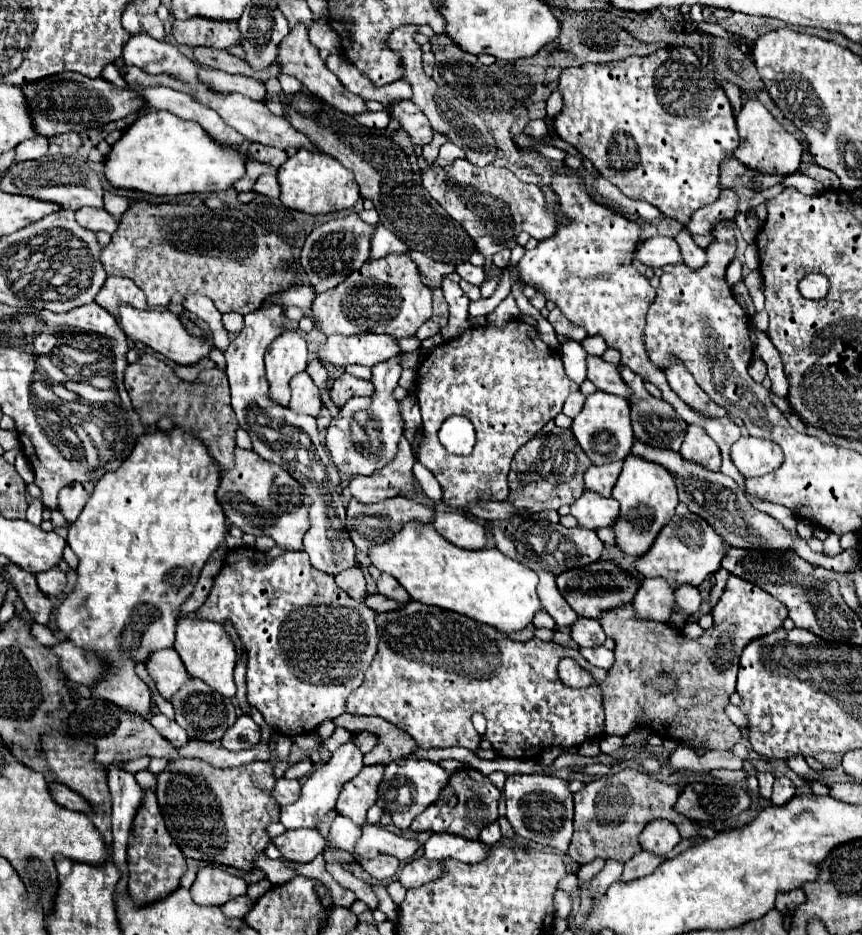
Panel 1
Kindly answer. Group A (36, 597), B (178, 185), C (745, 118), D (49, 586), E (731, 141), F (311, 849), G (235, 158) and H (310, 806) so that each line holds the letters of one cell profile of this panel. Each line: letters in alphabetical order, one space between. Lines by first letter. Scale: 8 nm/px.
A
B G
C
D
E
F
H

